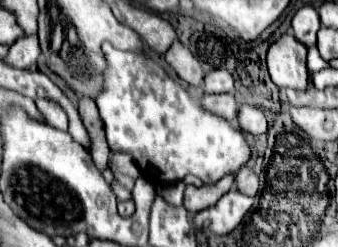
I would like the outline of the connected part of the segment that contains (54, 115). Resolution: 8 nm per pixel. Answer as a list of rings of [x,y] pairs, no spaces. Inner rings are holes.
[[[37,99],[37,109],[43,115],[43,121],[51,127],[57,127],[61,131],[67,131],[67,115],[65,111],[51,99]]]

